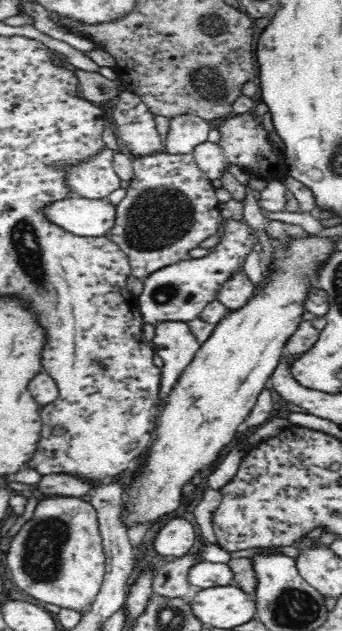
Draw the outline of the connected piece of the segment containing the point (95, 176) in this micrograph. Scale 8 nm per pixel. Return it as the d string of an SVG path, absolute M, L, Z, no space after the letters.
M106 146L106 151L91 159L89 163L83 163L79 167L67 167L67 170L71 168L67 184L71 188L72 195L103 199L109 197L109 193L113 193L115 189L119 189L123 185L123 180L113 169L114 153L115 150Z

